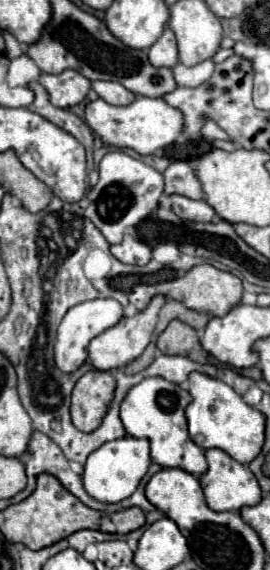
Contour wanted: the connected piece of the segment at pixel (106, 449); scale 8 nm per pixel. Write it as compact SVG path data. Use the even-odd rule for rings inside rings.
M125 435L121 439L103 443L99 449L95 449L87 457L85 471L83 471L83 487L93 499L97 499L101 503L119 503L135 493L135 489L137 489L139 481L143 479L143 475L147 473L149 465L151 465L149 441Z

